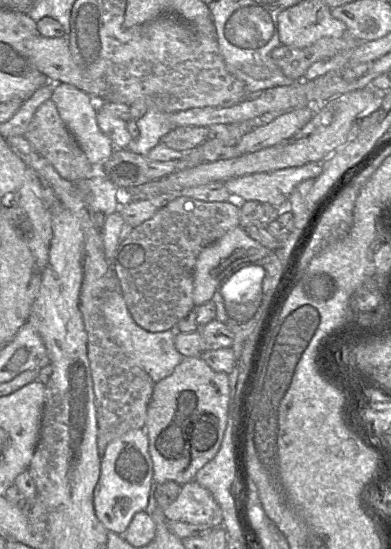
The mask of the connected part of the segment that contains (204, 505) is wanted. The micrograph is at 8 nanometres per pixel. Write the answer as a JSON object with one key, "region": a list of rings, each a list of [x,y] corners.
{"region":[[[195,480],[181,487],[178,497],[163,513],[167,520],[183,521],[213,528],[222,526],[223,515],[211,492]]]}

